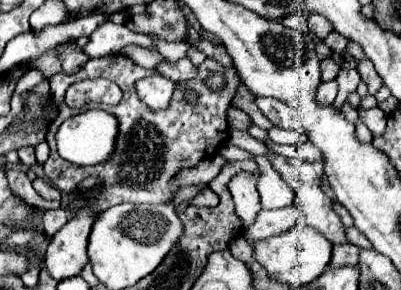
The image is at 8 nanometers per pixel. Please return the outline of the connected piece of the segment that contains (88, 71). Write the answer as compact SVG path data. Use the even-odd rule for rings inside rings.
M118 53L118 55L112 55L112 57L90 59L90 61L88 61L78 73L74 73L74 75L60 73L60 75L54 75L54 77L50 79L52 97L60 103L62 109L64 109L64 105L62 105L62 93L66 91L68 85L72 85L72 83L76 83L76 81L82 81L82 79L104 77L104 79L116 81L116 85L118 85L118 87L122 89L122 93L124 93L122 101L120 101L118 105L110 105L110 109L108 109L108 111L114 113L114 115L118 117L118 121L120 121L120 141L116 141L116 151L114 151L114 155L112 155L112 159L110 159L108 163L102 163L102 165L96 165L96 167L80 167L80 165L74 165L74 163L64 161L64 159L58 155L56 147L54 147L54 145L50 147L50 157L48 157L48 161L44 163L44 173L46 173L46 177L50 179L50 183L52 183L56 189L68 191L68 193L76 193L76 195L78 195L80 191L76 189L76 185L78 185L84 177L88 177L88 175L100 175L100 177L104 179L104 185L102 185L102 187L104 187L104 193L98 197L98 201L92 201L92 203L90 203L90 207L94 207L98 213L104 211L104 209L108 209L108 207L112 207L112 205L118 205L118 203L122 203L122 201L128 201L128 203L166 203L166 201L172 201L172 199L176 197L176 191L170 191L170 187L168 187L168 183L170 183L170 179L176 175L176 171L180 171L182 167L194 167L194 165L200 163L204 157L214 155L214 153L226 143L226 139L228 139L228 133L226 133L226 131L228 131L226 109L228 109L228 105L230 105L230 101L232 101L232 97L234 97L236 85L238 85L238 81L240 81L236 69L224 69L224 67L218 65L216 61L206 59L206 61L200 65L198 77L192 79L192 89L200 95L198 105L196 105L196 107L188 105L184 99L180 99L182 91L176 89L176 91L174 91L174 97L170 99L168 109L164 109L164 111L152 111L148 105L140 103L140 97L138 97L138 93L136 93L136 85L134 85L134 83L136 83L138 79L150 77L150 75L154 75L154 73L156 73L156 71L142 69L142 67L138 67L130 57ZM212 73L220 73L220 75L224 77L224 87L222 87L222 89L212 89L212 87L206 83L206 77L210 77Z

